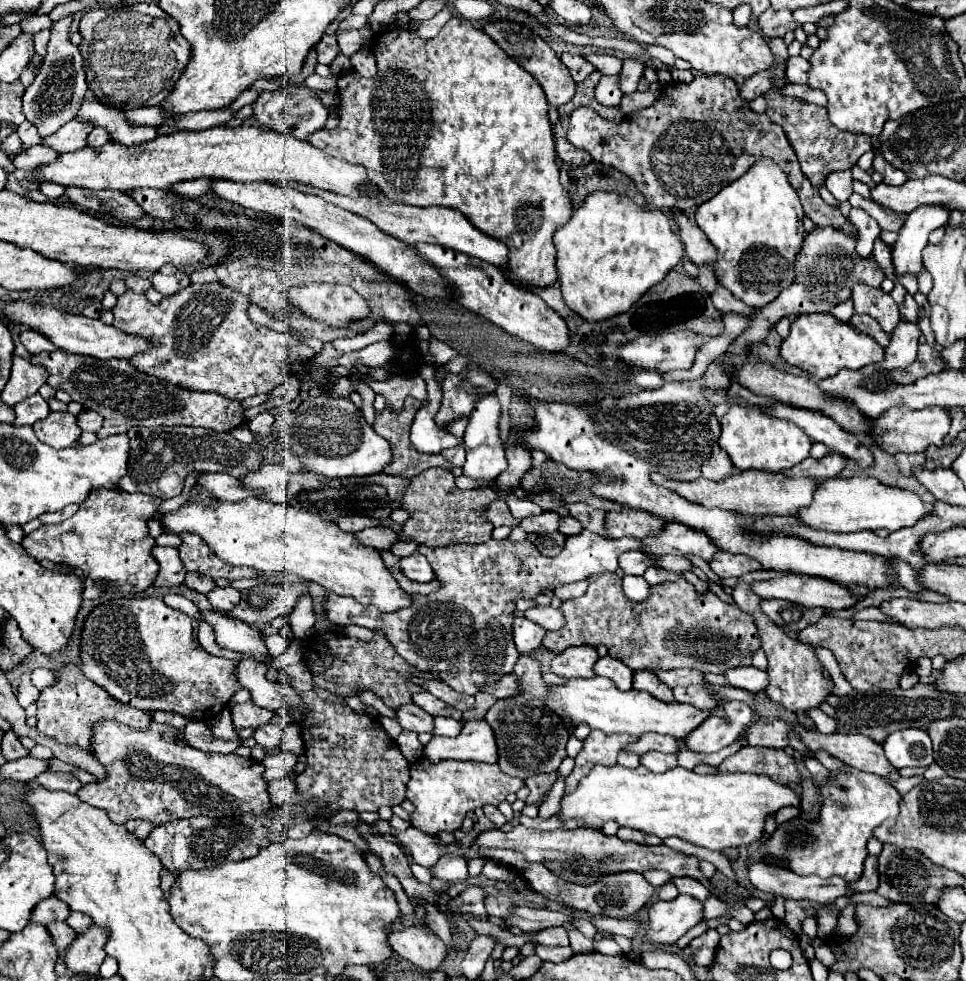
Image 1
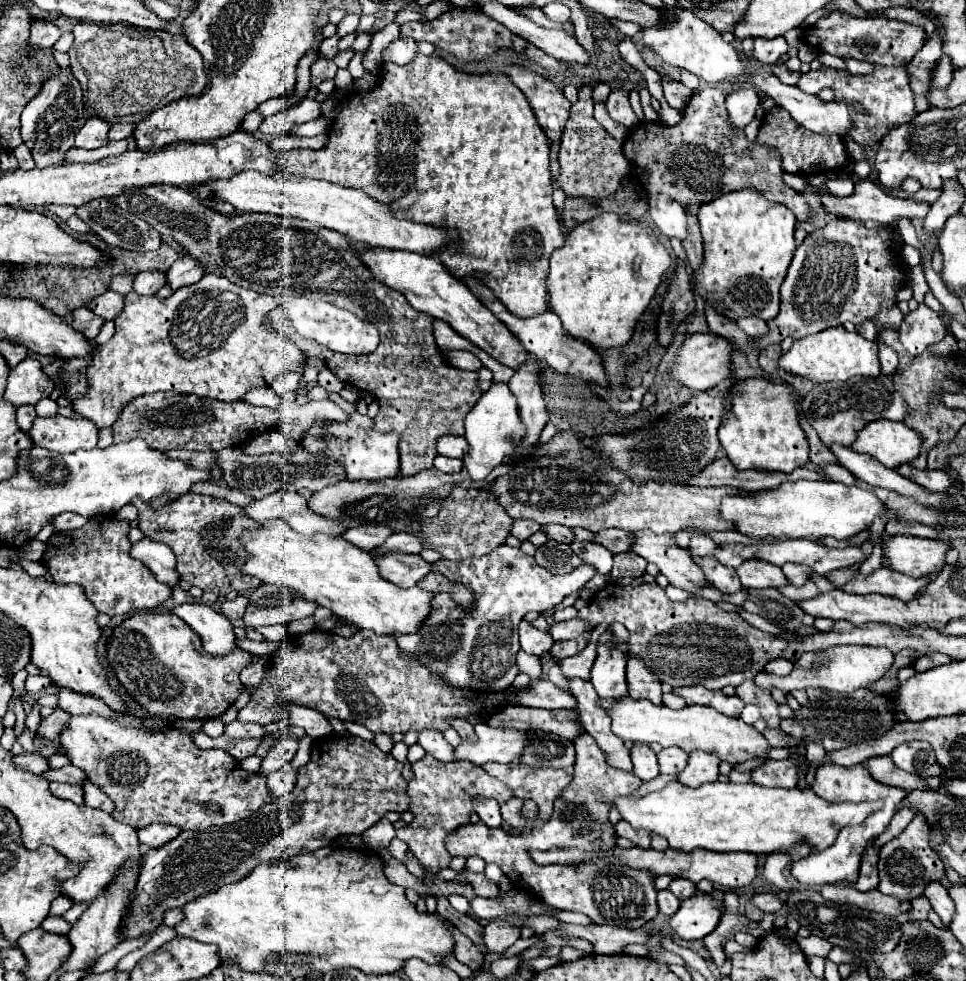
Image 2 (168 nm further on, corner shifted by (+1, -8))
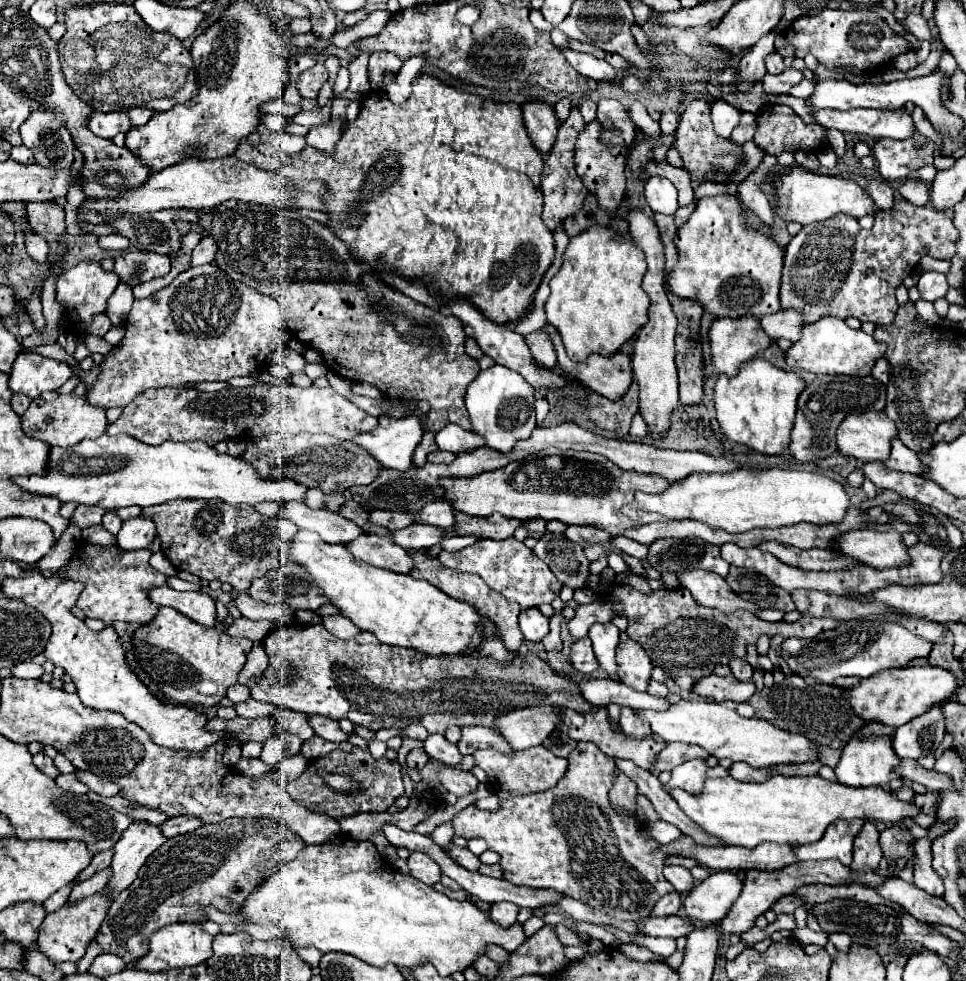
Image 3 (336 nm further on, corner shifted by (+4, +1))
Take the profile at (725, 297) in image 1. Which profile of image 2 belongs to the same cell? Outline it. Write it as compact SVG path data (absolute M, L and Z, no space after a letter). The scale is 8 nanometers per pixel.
M740 318L738 320L738 326L746 334L750 334L750 336L766 336L768 334L768 326L760 318Z

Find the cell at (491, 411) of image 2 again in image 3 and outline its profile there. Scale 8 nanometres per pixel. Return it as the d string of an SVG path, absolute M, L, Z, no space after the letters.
M493 365L487 371L481 371L467 389L467 411L473 433L485 439L485 447L495 449L499 453L507 453L515 447L517 441L527 439L531 431L537 427L535 423L535 389L511 369L503 365Z

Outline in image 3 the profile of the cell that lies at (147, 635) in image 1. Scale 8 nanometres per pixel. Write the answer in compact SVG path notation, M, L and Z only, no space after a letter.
M159 609L147 625L131 637L137 665L151 677L167 701L185 707L215 707L225 691L237 683L253 643L229 637L219 629L205 629L175 609Z

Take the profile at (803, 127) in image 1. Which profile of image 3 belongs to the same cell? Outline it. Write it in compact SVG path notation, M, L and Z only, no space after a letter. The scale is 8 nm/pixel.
M771 105L757 113L757 131L753 139L765 153L769 155L781 155L783 151L797 153L797 151L819 151L823 145L827 145L827 129L823 129L817 123L805 123L797 113L793 113L787 105Z

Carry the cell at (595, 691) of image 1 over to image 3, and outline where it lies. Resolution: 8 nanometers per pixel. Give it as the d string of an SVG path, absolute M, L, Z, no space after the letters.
M681 699L669 705L669 709L665 711L639 709L635 713L639 713L639 717L649 721L653 733L663 737L667 743L681 741L681 743L699 745L717 759L727 757L731 761L749 763L751 767L773 767L779 763L805 763L817 757L817 749L811 747L807 737L799 733L789 733L759 717L745 719L735 711L735 707L725 703L719 705L713 701L707 703L707 701Z

